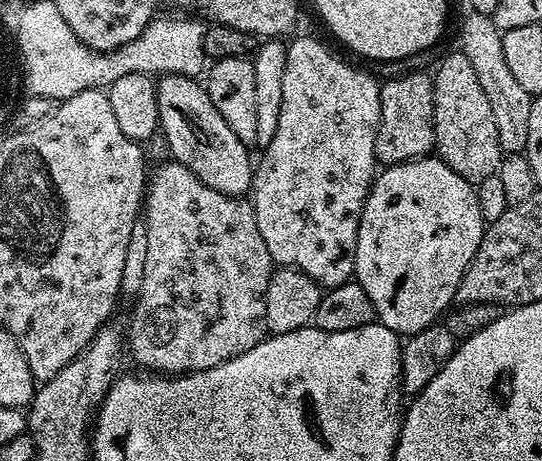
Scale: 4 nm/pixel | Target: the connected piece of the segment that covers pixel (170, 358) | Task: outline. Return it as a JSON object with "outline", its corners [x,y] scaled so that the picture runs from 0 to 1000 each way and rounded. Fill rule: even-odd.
{"outline":[[[308,347],[288,371],[279,371],[269,395],[269,419],[262,440],[262,479],[269,492],[269,590],[258,612],[258,633],[249,649],[251,675],[244,681],[244,709],[232,716],[232,751],[240,761],[240,777],[258,794],[268,794],[268,805],[286,807],[295,816],[338,816],[356,811],[380,798],[395,798],[432,772],[446,772],[446,764],[461,764],[485,742],[491,731],[487,688],[491,685],[491,625],[498,616],[506,592],[506,570],[498,547],[491,547],[491,521],[483,521],[483,503],[476,503],[472,460],[465,453],[463,436],[443,425],[411,421],[365,390],[351,364],[332,351]]]}

